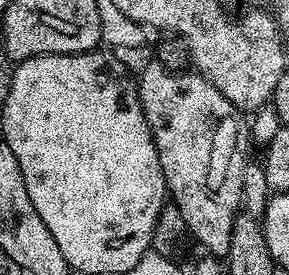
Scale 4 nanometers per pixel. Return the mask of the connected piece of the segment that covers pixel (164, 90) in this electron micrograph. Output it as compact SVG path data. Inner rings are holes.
M151 64L136 83L163 168L166 191L182 213L186 231L194 234L210 255L228 255L233 225L242 209L245 153L249 150L246 115L197 72L173 73Z

